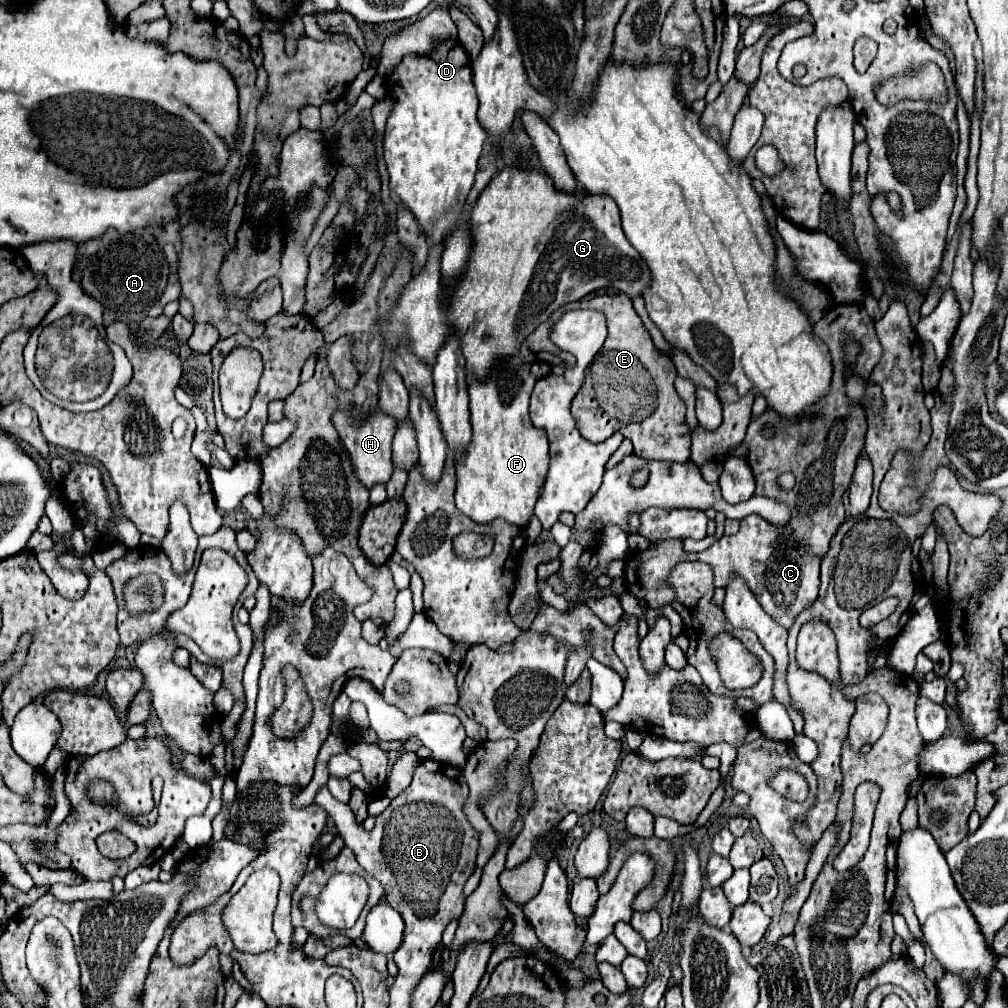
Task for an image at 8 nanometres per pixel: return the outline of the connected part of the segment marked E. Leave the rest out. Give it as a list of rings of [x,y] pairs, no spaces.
[[[595,295],[589,301],[581,301],[583,309],[597,309],[603,311],[607,317],[607,339],[601,347],[599,355],[593,359],[587,371],[587,383],[577,393],[577,403],[573,401],[571,413],[581,429],[581,435],[589,441],[605,441],[615,431],[623,431],[627,439],[633,441],[635,453],[649,461],[671,461],[671,463],[685,463],[689,459],[689,425],[685,421],[687,405],[675,391],[675,375],[677,369],[667,355],[663,355],[651,341],[651,335],[643,327],[641,317],[633,309],[633,303],[627,295]]]

